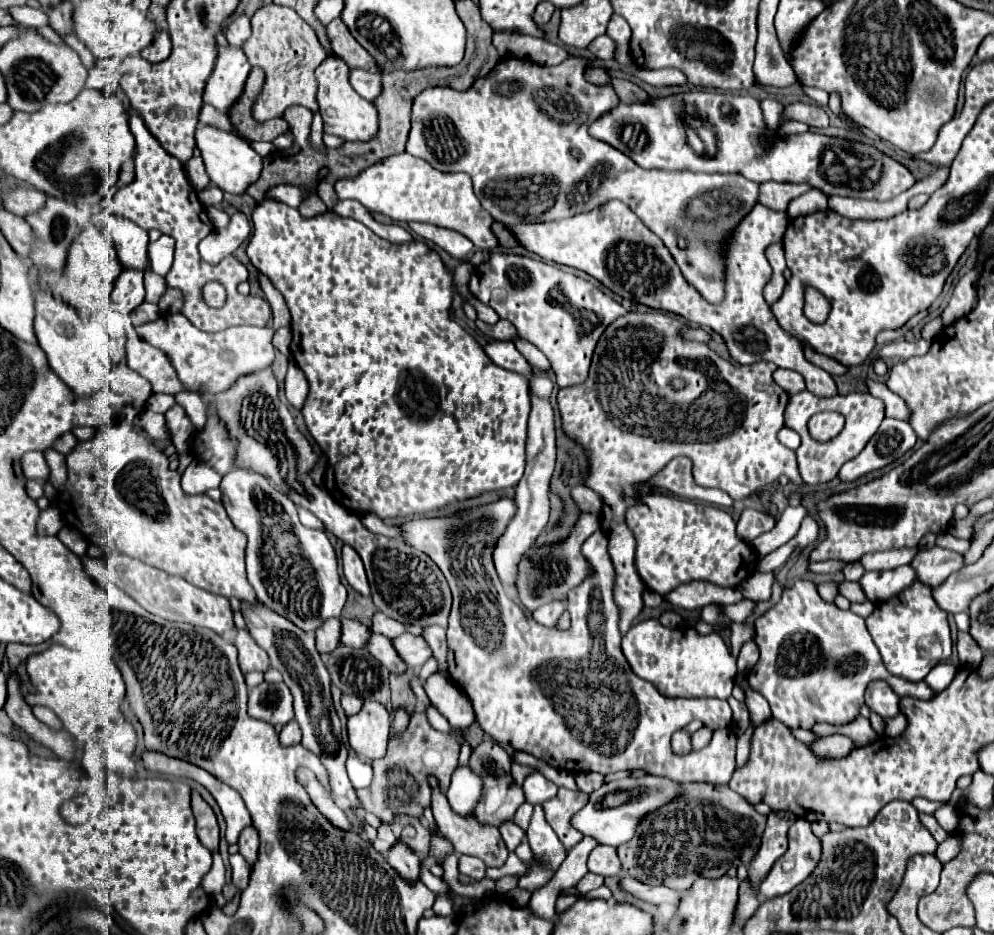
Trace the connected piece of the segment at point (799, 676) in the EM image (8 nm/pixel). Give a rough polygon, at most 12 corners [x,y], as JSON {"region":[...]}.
{"region":[[798,580],[756,620],[748,684],[794,730],[852,722],[890,674],[864,618]]}

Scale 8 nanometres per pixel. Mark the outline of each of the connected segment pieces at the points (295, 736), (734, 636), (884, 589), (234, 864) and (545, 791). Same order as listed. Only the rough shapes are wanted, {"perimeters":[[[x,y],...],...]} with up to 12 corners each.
{"perimeters":[[[296,720],[280,732],[282,746],[300,744],[302,732]],[[731,625],[731,653],[737,658],[744,642],[754,636],[754,627]],[[912,566],[866,572],[860,580],[870,602],[884,602],[912,584]],[[240,853],[229,856],[232,881],[223,891],[234,897],[248,886],[251,868]],[[534,772],[524,780],[526,802],[544,804],[556,784]]]}

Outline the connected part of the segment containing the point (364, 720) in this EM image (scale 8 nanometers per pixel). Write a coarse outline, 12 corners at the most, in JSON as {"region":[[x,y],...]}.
{"region":[[364,702],[348,716],[348,740],[368,760],[384,758],[390,712]]}

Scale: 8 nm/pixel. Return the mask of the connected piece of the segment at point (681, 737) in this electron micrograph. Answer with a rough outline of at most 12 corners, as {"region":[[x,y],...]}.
{"region":[[678,730],[672,736],[674,754],[690,752],[690,734]]}

